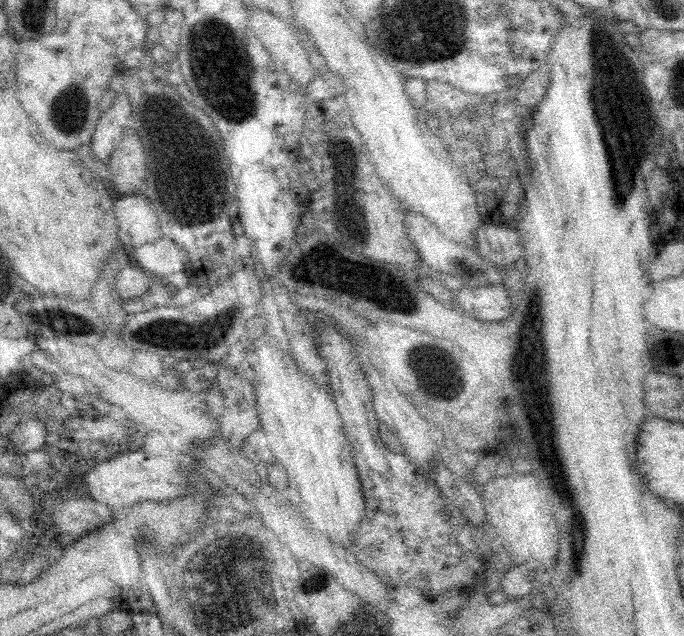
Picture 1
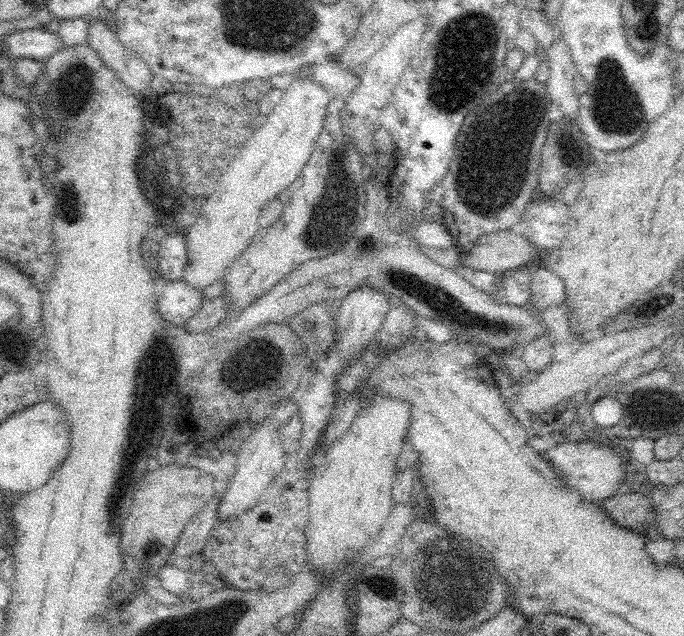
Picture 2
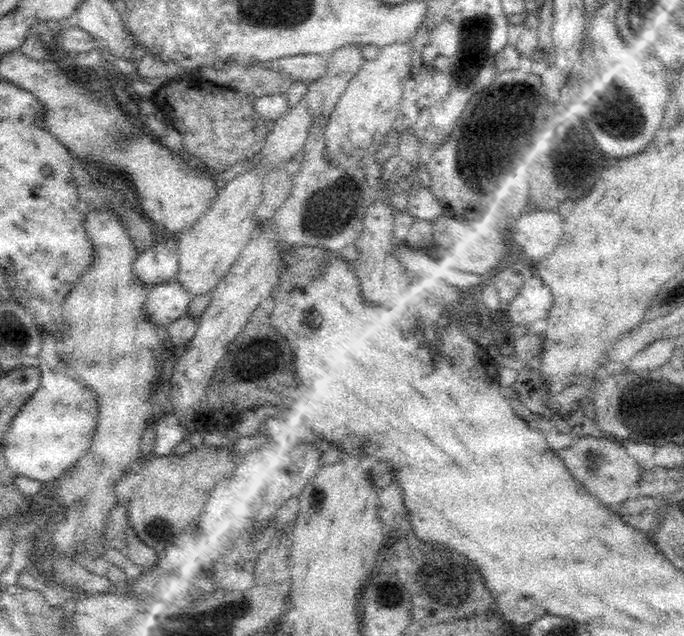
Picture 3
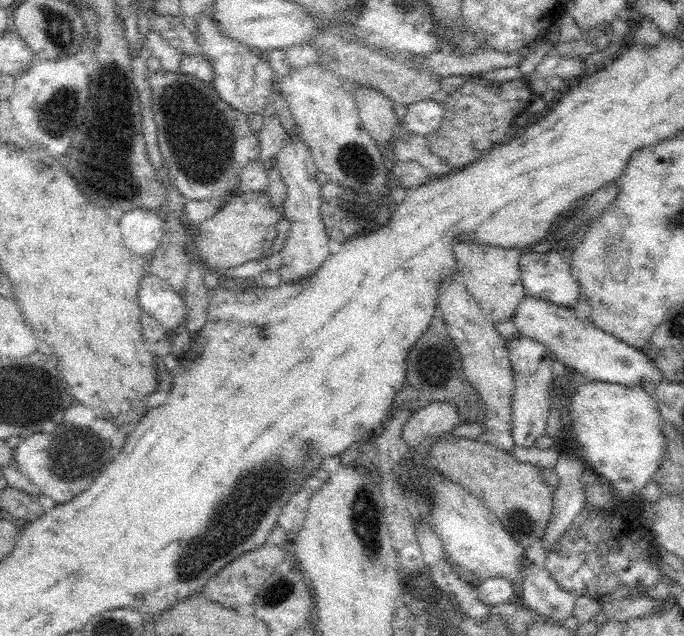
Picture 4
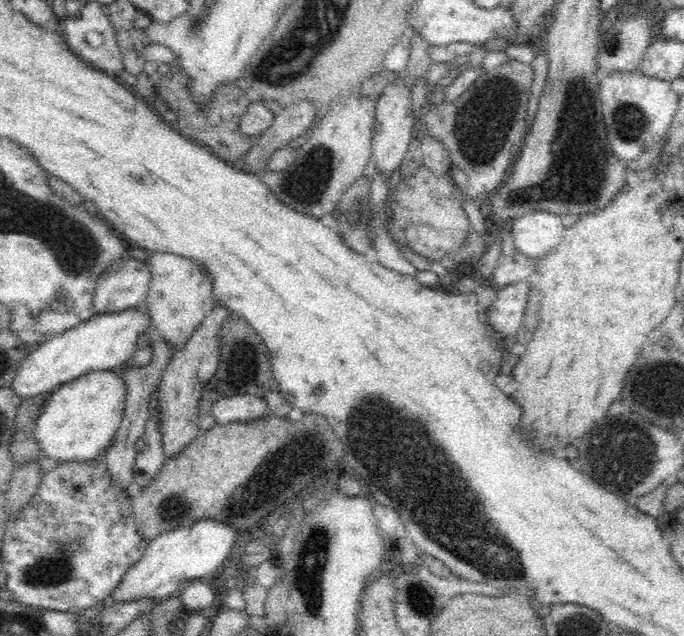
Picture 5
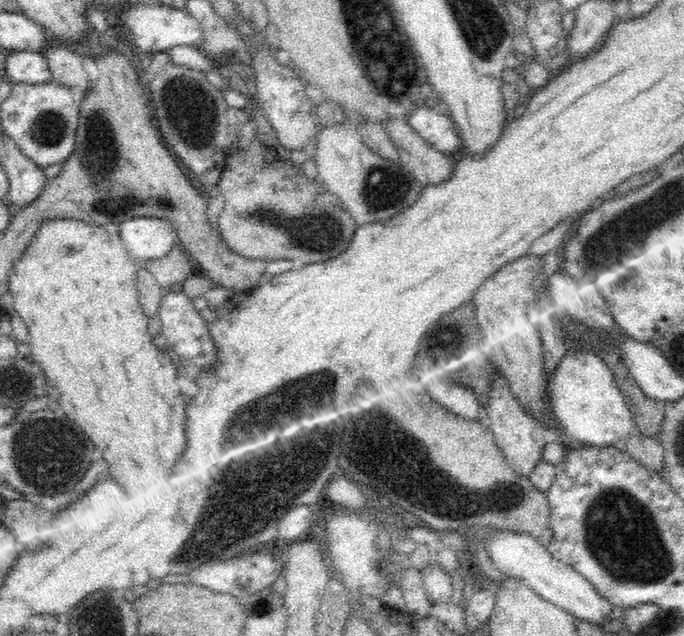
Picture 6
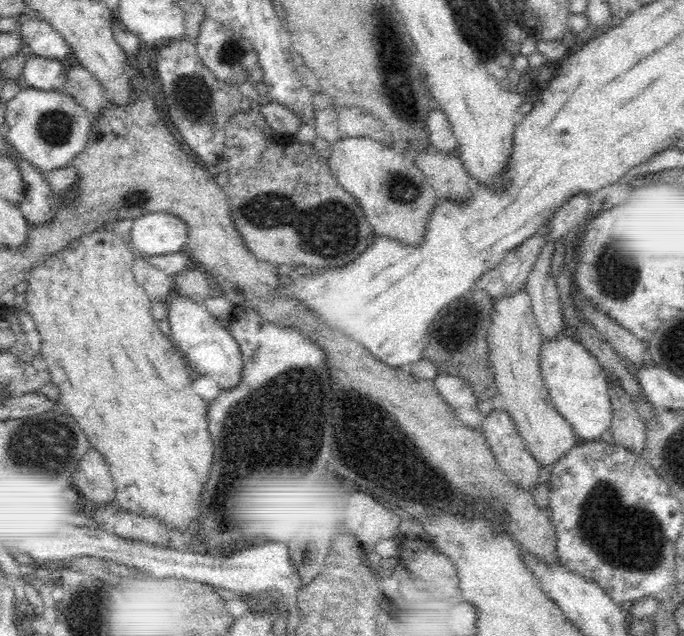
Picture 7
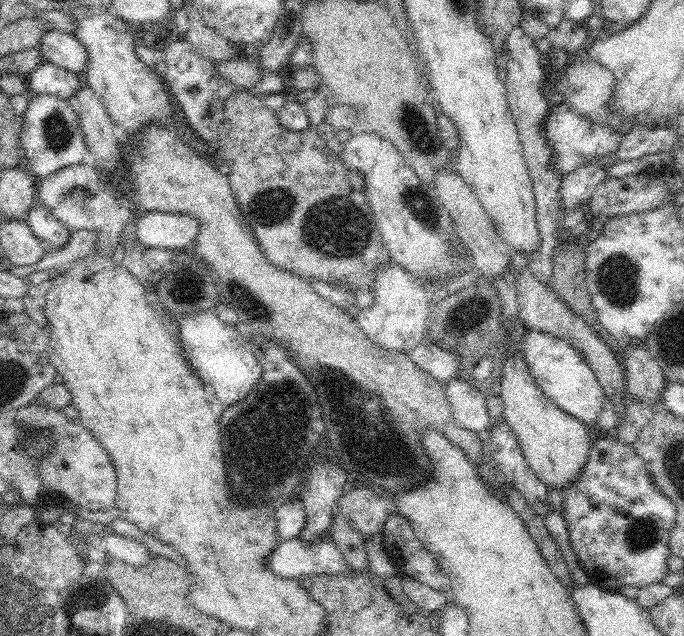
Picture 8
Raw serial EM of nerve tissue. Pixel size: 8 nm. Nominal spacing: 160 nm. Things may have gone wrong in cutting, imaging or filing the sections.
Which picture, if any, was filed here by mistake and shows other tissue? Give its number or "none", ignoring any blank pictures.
none

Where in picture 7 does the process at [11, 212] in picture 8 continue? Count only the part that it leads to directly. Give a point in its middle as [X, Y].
[1, 173]

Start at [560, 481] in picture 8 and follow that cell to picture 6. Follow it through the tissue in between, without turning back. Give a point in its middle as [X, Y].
[505, 308]

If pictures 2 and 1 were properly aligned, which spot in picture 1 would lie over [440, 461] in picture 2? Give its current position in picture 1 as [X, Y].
[243, 461]

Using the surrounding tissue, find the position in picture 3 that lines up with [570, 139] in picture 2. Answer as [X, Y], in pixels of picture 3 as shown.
[564, 143]

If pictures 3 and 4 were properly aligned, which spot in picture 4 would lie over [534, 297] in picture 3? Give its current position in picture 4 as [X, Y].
[145, 292]

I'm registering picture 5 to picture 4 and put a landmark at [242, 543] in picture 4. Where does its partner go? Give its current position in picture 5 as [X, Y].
[441, 543]

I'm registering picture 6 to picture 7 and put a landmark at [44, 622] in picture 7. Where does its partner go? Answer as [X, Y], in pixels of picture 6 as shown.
[48, 620]

